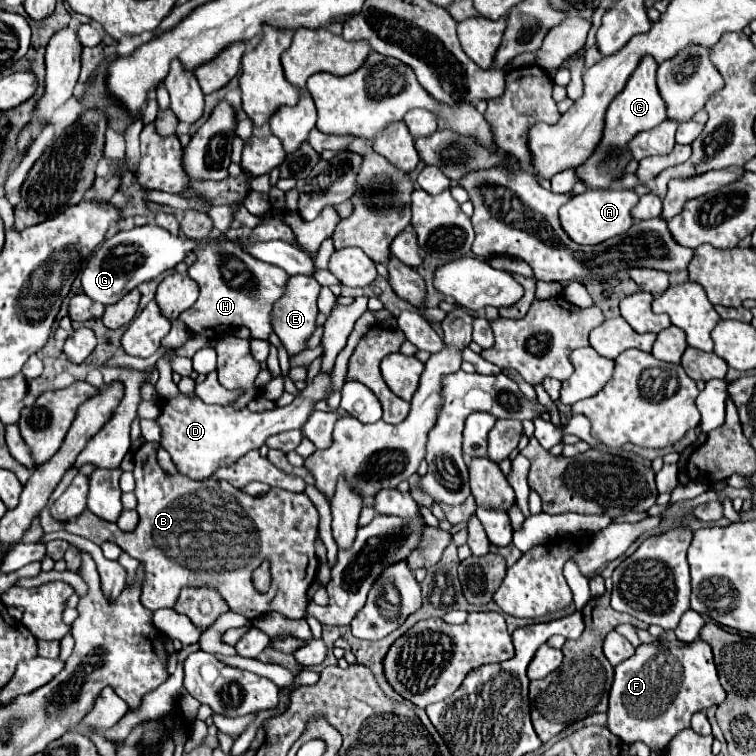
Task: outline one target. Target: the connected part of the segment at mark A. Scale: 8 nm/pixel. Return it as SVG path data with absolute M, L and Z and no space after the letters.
M588 189L582 195L572 197L566 205L560 207L560 225L574 243L578 243L578 245L598 245L598 243L604 243L606 239L622 235L630 229L630 225L632 225L630 211L636 203L638 203L638 195L634 191Z

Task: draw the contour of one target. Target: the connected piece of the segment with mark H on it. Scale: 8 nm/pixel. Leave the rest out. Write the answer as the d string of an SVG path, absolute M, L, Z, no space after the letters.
M232 241L202 247L196 257L198 259L188 269L188 275L196 281L200 295L196 303L178 319L184 321L192 333L200 333L206 337L210 333L214 337L220 337L224 329L248 327L252 339L268 339L274 331L272 309L274 303L284 295L288 273L280 267L256 261Z

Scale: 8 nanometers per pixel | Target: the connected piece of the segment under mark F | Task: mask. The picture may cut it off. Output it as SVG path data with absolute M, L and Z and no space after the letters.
M678 639L654 641L650 645L640 645L630 659L622 661L616 667L614 683L610 689L608 729L628 745L642 741L650 749L662 751L664 747L670 745L670 739L674 739L678 731L690 727L690 717L694 713L706 711L712 705L720 705L724 699L726 699L726 691L718 681L718 671L708 643L700 639L696 639L694 643L682 643Z

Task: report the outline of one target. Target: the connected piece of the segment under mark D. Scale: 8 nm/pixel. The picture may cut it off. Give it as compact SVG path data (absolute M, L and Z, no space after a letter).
M318 373L312 383L306 385L306 389L300 391L300 395L286 407L252 413L250 409L236 409L236 407L222 407L222 405L206 405L196 395L186 397L178 395L174 399L162 399L162 415L158 417L158 423L162 427L162 441L160 445L170 453L174 465L180 473L188 475L190 479L206 479L216 469L228 467L236 463L244 453L250 449L262 447L270 435L300 429L310 413L314 411L314 405L332 391L332 379L330 373Z

